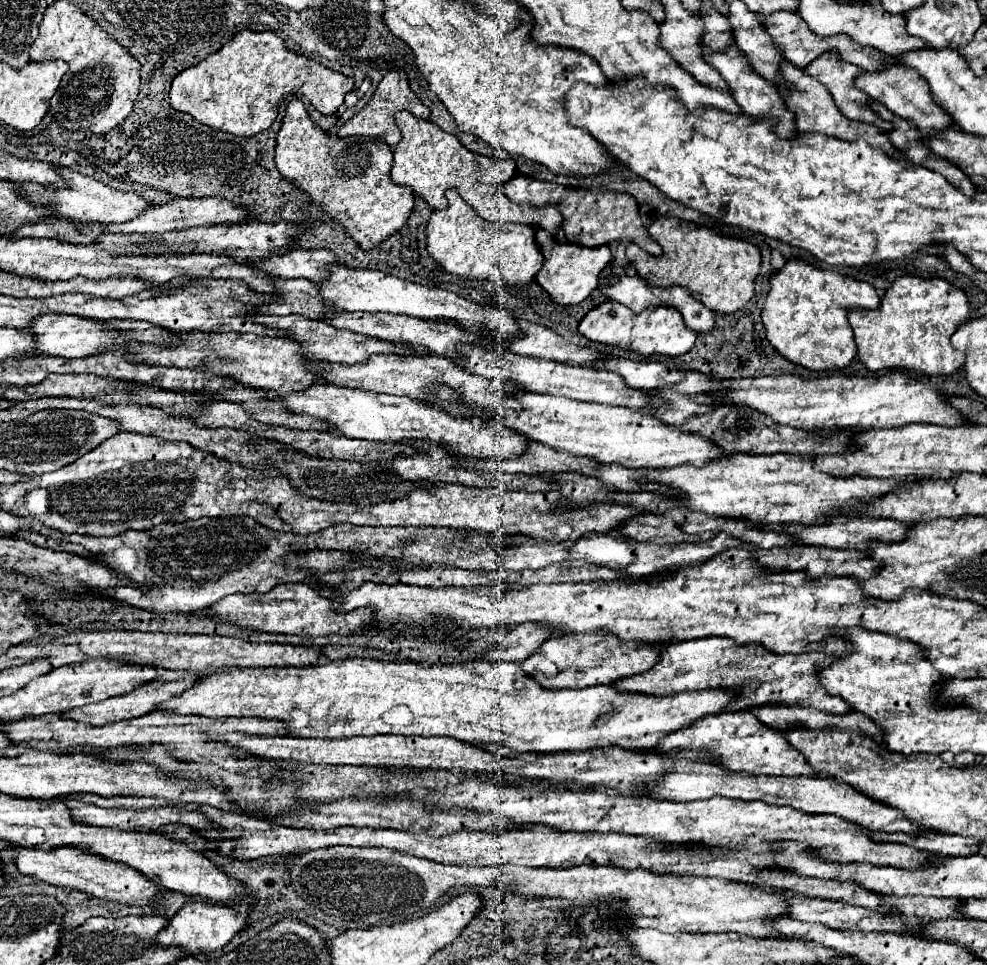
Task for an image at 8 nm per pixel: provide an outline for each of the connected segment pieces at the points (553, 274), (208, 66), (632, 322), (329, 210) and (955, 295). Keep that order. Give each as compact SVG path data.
M537 228L537 244L545 256L543 268L539 270L539 274L535 276L537 284L549 294L549 298L555 304L561 306L569 306L569 304L579 304L583 302L591 290L597 286L599 280L599 272L609 264L611 260L611 250L607 246L599 246L599 248L583 248L577 244L569 244L569 242L559 242L555 236L551 236L549 232Z
M239 32L221 50L177 74L169 92L169 102L175 110L191 114L197 122L235 136L255 136L267 130L277 118L277 108L287 96L305 96L315 110L331 116L341 106L347 92L353 90L353 80L335 72L307 56L297 56L277 34Z
M605 300L603 304L589 310L577 326L577 332L591 342L619 346L627 352L635 352L639 356L663 354L663 356L681 356L689 352L695 344L695 332L685 328L683 318L677 310L665 306L653 306L643 310L641 314L633 314L627 306L617 304L613 300Z
M291 100L277 134L275 164L283 178L305 192L311 202L345 228L359 248L371 250L395 234L409 218L413 192L389 180L393 152L383 140L353 136L341 140L321 132L307 116L301 100Z
M903 276L897 278L893 286L885 292L885 298L881 300L881 306L877 310L853 310L849 314L849 324L855 332L859 360L869 370L905 368L927 376L949 376L955 374L965 362L965 356L951 346L949 338L957 330L957 326L967 322L967 318L969 318L969 300L963 290L955 288L943 278L925 280L915 276Z

